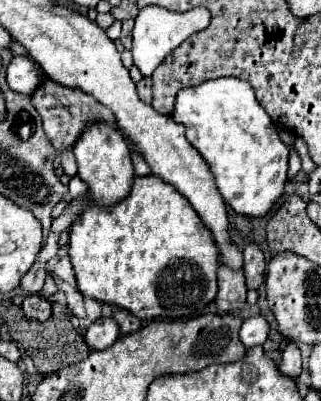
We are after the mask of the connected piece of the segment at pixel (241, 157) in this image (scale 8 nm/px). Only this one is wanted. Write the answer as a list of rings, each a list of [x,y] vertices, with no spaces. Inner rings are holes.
[[[220,77],[208,83],[200,83],[196,87],[188,87],[176,97],[176,111],[172,119],[186,127],[188,143],[204,157],[212,175],[216,177],[216,187],[220,195],[236,213],[248,217],[264,217],[274,207],[274,203],[284,191],[290,151],[280,141],[276,125],[272,123],[264,107],[258,103],[254,89],[248,81],[236,77]]]

